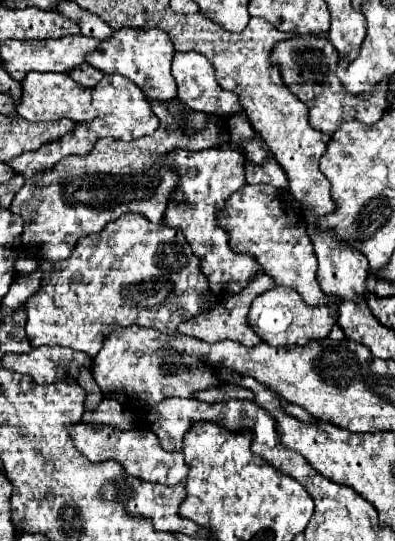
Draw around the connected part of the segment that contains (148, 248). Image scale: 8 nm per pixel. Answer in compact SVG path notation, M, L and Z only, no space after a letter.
M125 213L107 223L101 233L79 239L69 259L55 263L53 271L45 271L41 291L25 301L27 337L33 347L61 345L95 357L107 335L121 327L153 327L165 335L173 335L179 323L201 313L203 301L215 301L215 295L209 291L207 277L199 269L199 259L193 255L183 233L167 225L149 223L143 215Z

